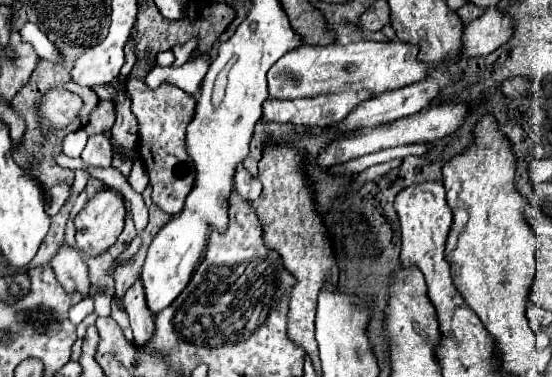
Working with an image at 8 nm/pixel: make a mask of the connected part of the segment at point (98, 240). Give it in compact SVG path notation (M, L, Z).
M105 188L97 192L75 216L77 248L89 256L109 250L125 226L125 200L119 192Z

